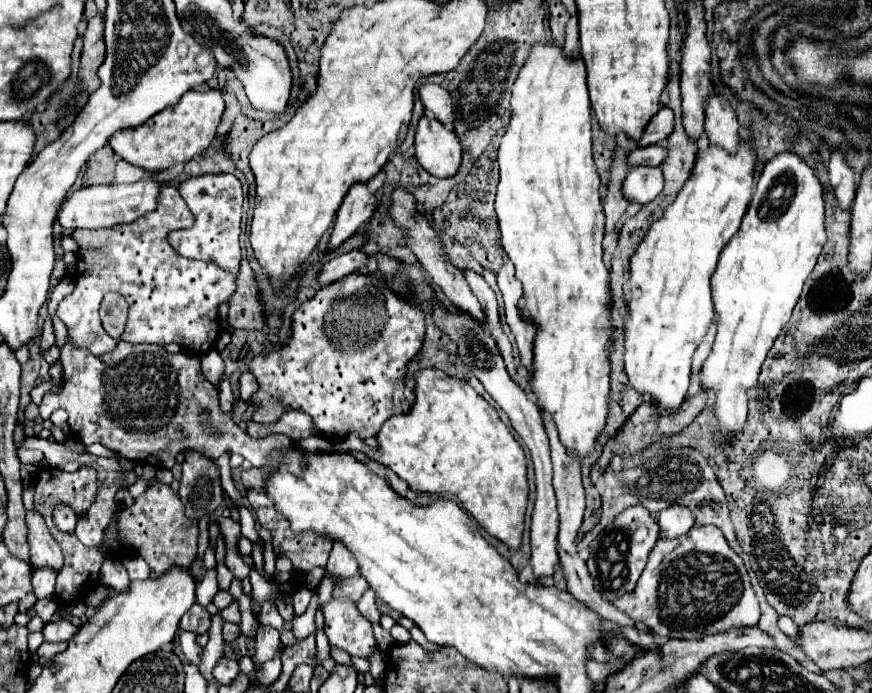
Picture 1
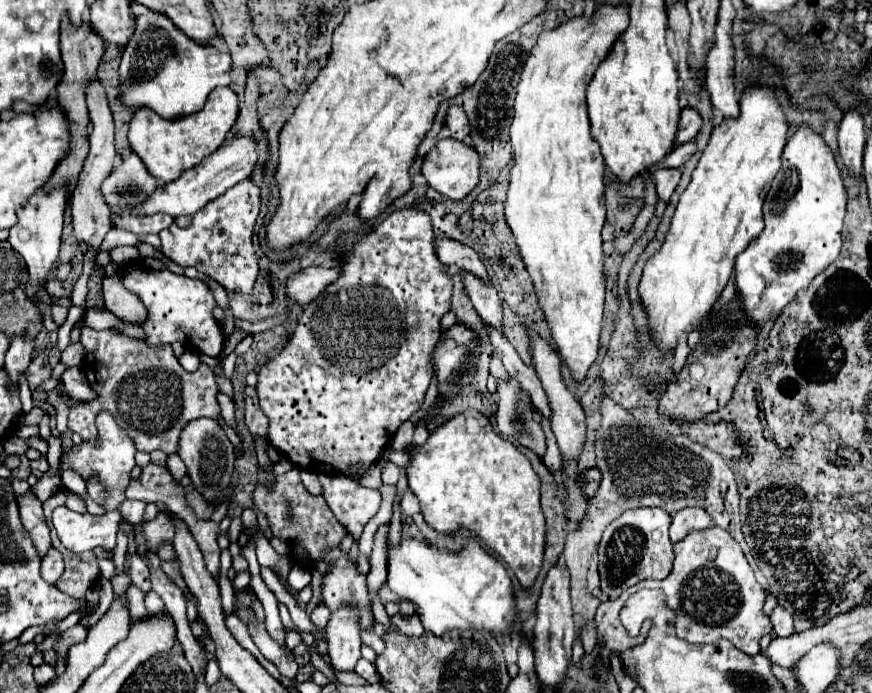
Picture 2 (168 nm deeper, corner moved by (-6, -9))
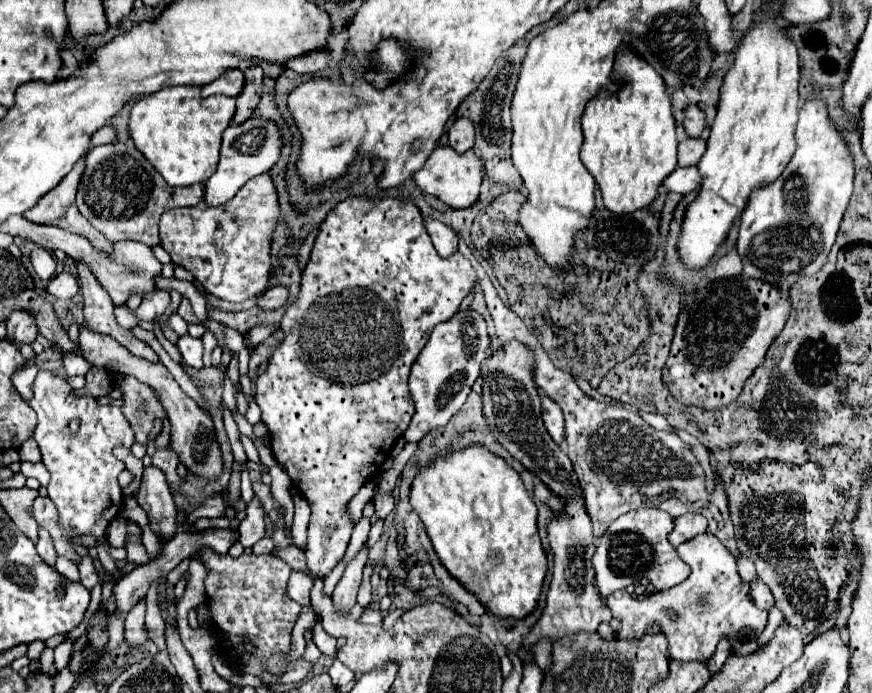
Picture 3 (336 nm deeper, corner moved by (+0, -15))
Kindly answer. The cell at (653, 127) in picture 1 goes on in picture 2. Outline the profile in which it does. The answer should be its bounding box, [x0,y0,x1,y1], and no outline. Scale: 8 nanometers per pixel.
[676,108,702,144]

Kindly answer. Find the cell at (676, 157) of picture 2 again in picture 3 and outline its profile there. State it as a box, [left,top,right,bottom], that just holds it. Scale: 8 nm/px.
[678,138,706,166]

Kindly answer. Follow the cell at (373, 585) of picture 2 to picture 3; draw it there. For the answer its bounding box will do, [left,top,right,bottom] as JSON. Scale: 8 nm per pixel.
[374,486,394,518]

